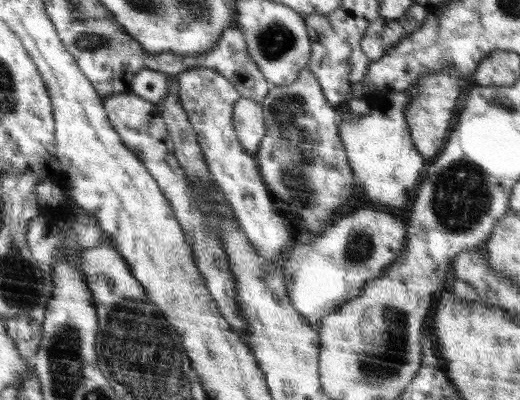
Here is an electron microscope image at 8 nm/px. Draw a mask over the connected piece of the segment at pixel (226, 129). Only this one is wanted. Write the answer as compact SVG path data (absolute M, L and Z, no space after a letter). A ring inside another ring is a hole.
M202 66L190 68L176 75L176 79L180 85L180 103L187 112L199 146L203 150L211 178L226 195L244 236L248 238L252 248L256 248L258 256L262 256L263 260L276 262L286 252L292 232L284 224L284 218L276 214L276 208L270 200L266 184L262 182L256 170L254 160L244 152L243 145L236 136L234 110L242 94L226 76L216 72L214 68L202 68Z

